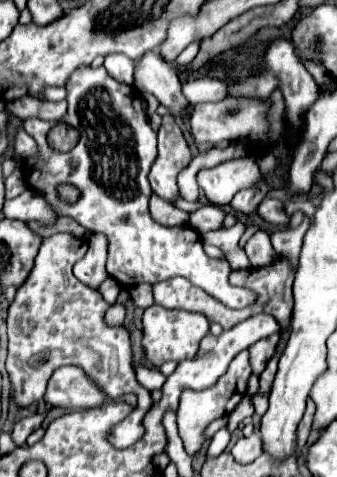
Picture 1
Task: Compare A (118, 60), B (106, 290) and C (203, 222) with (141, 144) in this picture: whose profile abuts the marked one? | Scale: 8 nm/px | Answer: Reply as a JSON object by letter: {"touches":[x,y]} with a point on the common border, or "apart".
{"A":{"touches":[113,77]},"B":{"touches":[115,281]},"C":{"touches":[195,229]}}

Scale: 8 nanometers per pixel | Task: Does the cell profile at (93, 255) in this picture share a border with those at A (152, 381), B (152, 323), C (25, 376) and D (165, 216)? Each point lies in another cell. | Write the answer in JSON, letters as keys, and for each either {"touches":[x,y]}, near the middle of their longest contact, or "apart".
{"A":"apart","B":"apart","C":{"touches":[75,275]},"D":"apart"}

